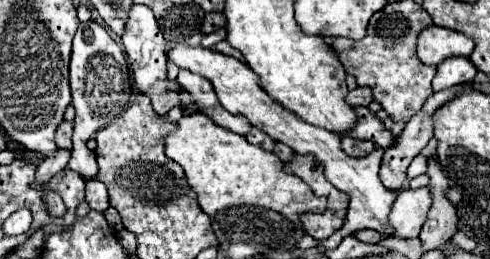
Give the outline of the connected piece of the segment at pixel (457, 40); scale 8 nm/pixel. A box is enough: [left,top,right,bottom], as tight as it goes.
[417,25,473,65]

